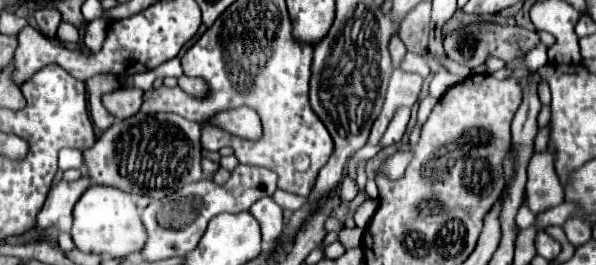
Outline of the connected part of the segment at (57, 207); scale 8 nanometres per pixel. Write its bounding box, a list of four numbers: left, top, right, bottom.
[36,176,90,230]

